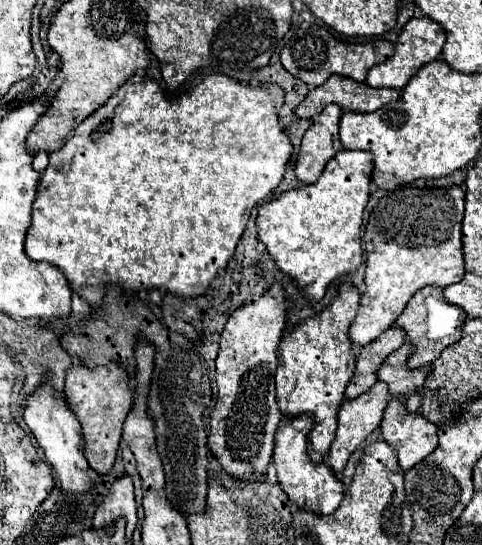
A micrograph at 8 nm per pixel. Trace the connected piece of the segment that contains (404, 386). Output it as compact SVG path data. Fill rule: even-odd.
M405 341L403 347L393 351L379 369L379 379L389 385L389 391L393 397L405 397L407 399L407 409L409 411L419 411L421 407L421 395L419 391L423 389L425 377L429 375L431 367L419 367L419 369L409 369L407 367L407 357L415 353L415 345Z

